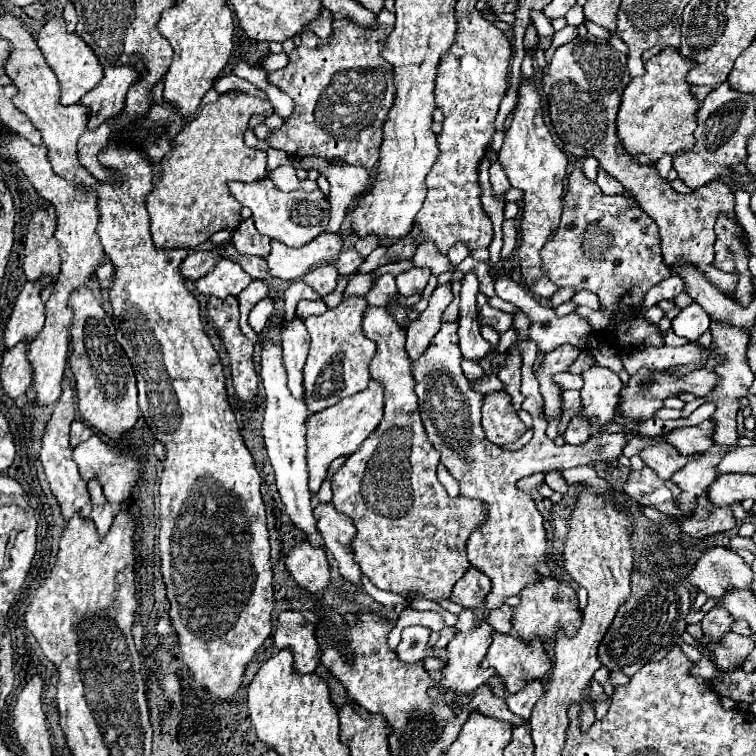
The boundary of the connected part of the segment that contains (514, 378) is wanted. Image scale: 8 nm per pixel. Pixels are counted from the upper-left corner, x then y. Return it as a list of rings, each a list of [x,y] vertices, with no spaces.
[[[512,345],[504,367],[498,371],[498,379],[504,383],[504,391],[512,397],[514,409],[520,409],[520,405],[524,401],[524,395],[520,393],[520,367],[522,367],[520,349],[518,349],[518,345]]]

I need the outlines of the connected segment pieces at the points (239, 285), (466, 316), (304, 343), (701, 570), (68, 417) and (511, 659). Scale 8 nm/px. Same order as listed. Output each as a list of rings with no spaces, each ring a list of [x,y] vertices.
[[[230,257],[220,259],[216,267],[196,281],[196,289],[204,295],[214,295],[218,299],[226,299],[228,295],[238,295],[250,285],[250,275],[242,269],[242,265]]]
[[[470,271],[460,281],[460,321],[458,321],[458,339],[460,339],[460,351],[462,357],[480,361],[488,351],[492,351],[490,343],[484,341],[480,335],[478,325],[478,307],[476,307],[476,295],[478,289],[478,277]]]
[[[296,317],[292,323],[284,325],[282,331],[282,351],[284,351],[284,369],[288,375],[288,389],[292,397],[304,399],[304,379],[302,369],[308,355],[308,331],[304,323]]]
[[[710,547],[706,549],[692,569],[684,573],[684,579],[698,591],[720,603],[720,595],[728,591],[728,587],[744,587],[752,585],[752,569],[742,561],[742,557],[728,547]]]
[[[69,378],[62,380],[62,395],[50,415],[50,421],[46,423],[44,437],[42,437],[42,449],[40,449],[40,461],[46,473],[46,479],[50,483],[50,489],[54,497],[58,499],[58,505],[62,509],[64,519],[70,519],[74,513],[80,513],[82,517],[90,517],[90,495],[84,479],[80,479],[80,471],[76,463],[72,461],[72,447],[70,447],[70,423],[74,421],[74,391]]]
[[[492,633],[492,645],[482,665],[496,669],[496,673],[504,679],[508,693],[516,693],[526,683],[542,679],[552,669],[540,641],[524,643],[514,633]]]

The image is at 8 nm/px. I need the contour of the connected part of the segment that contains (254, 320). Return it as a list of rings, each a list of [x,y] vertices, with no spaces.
[[[266,297],[260,300],[251,310],[248,322],[250,326],[257,332],[261,332],[274,310],[274,302]]]

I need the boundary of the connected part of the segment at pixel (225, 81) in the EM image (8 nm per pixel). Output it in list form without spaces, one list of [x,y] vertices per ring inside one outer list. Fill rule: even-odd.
[[[234,74],[221,76],[219,78],[219,81],[217,80],[214,87],[219,93],[224,93],[231,90],[238,90],[244,91],[245,93],[250,93],[250,95],[259,96],[261,99],[268,100],[264,92],[254,87],[254,85],[252,85],[249,81],[239,78]]]

